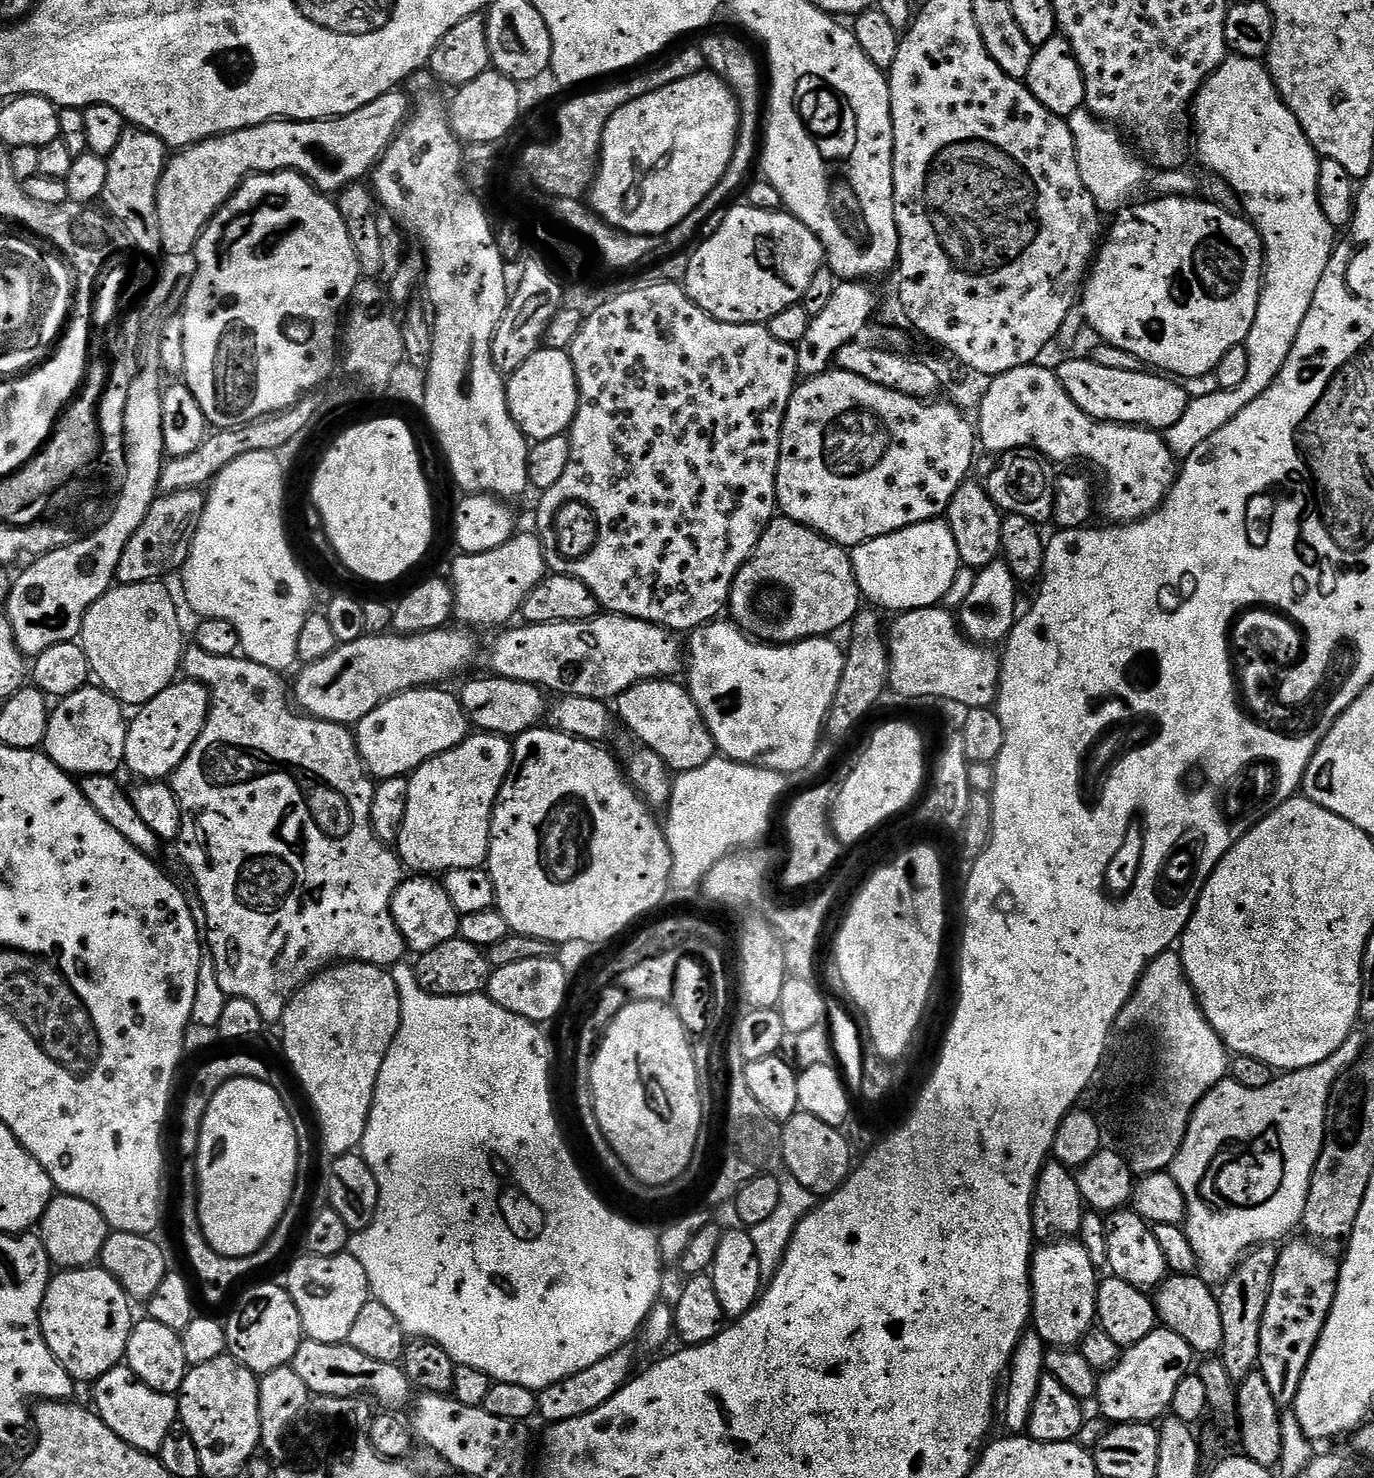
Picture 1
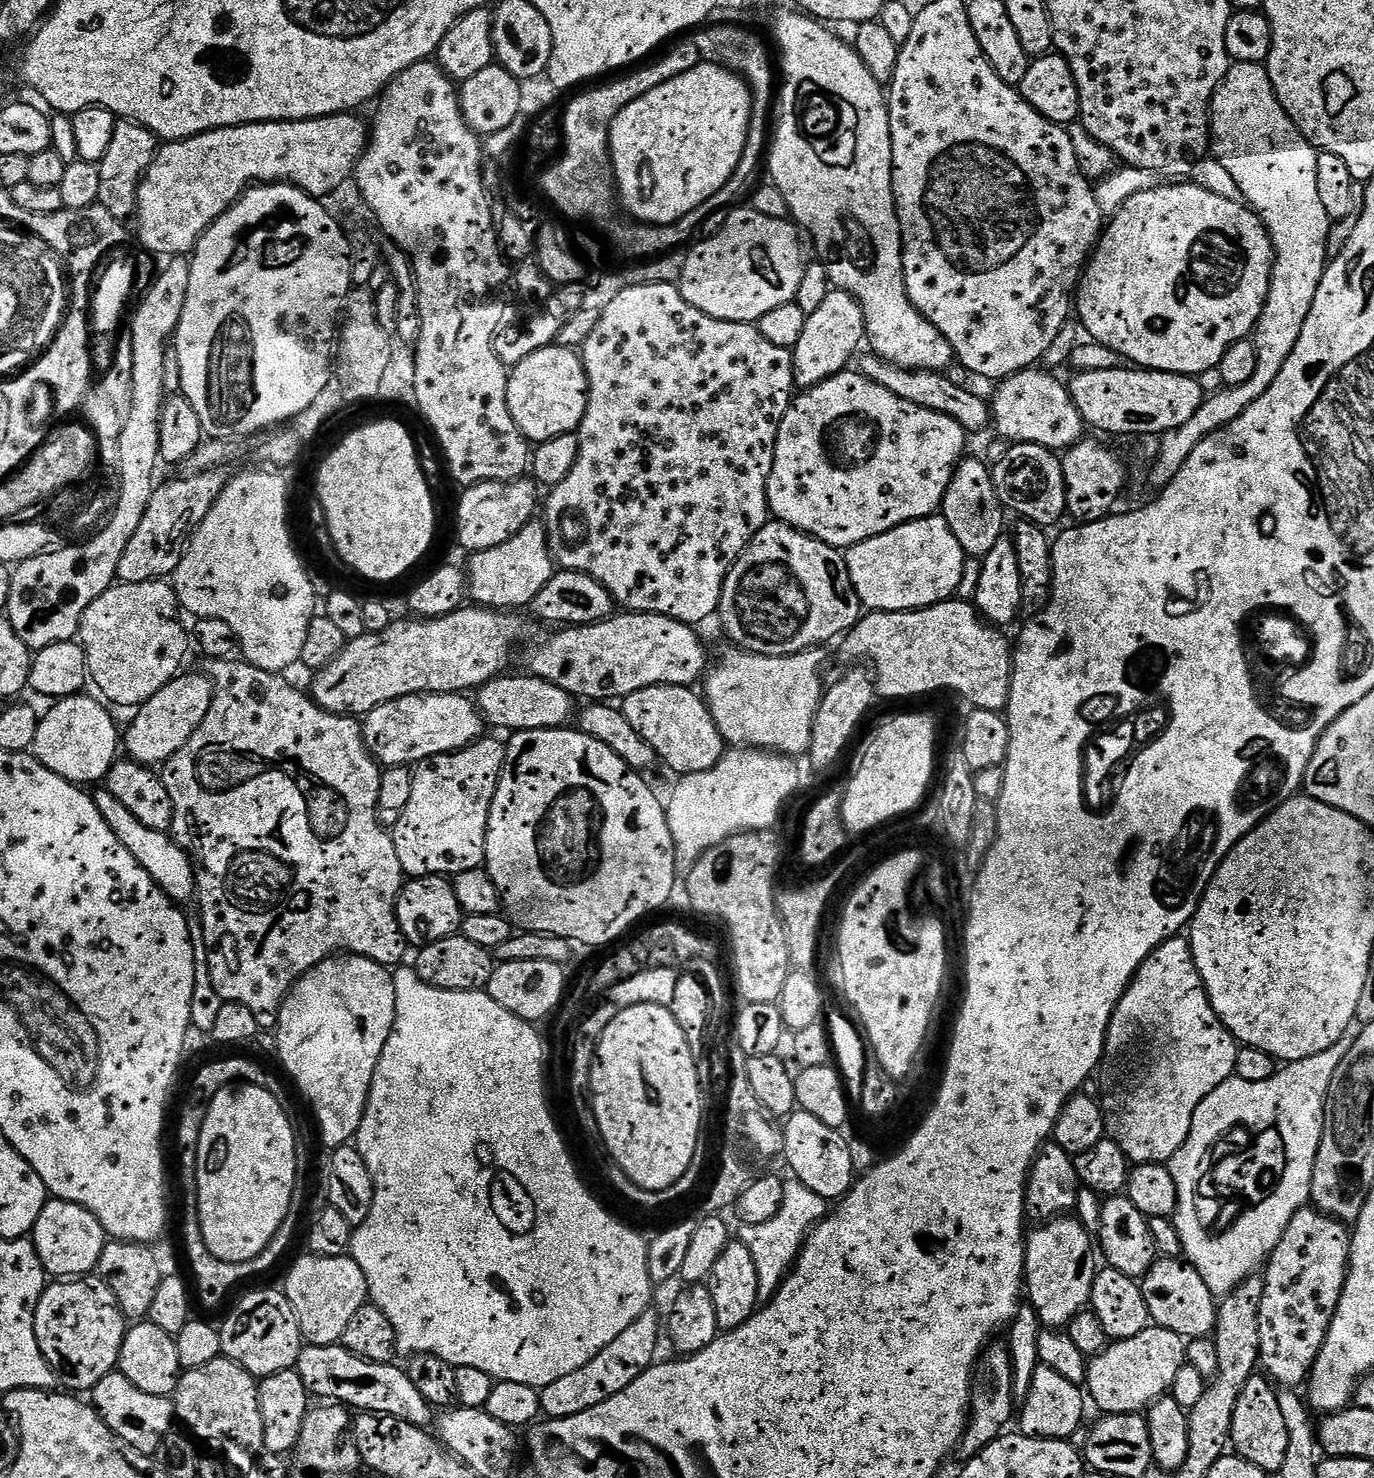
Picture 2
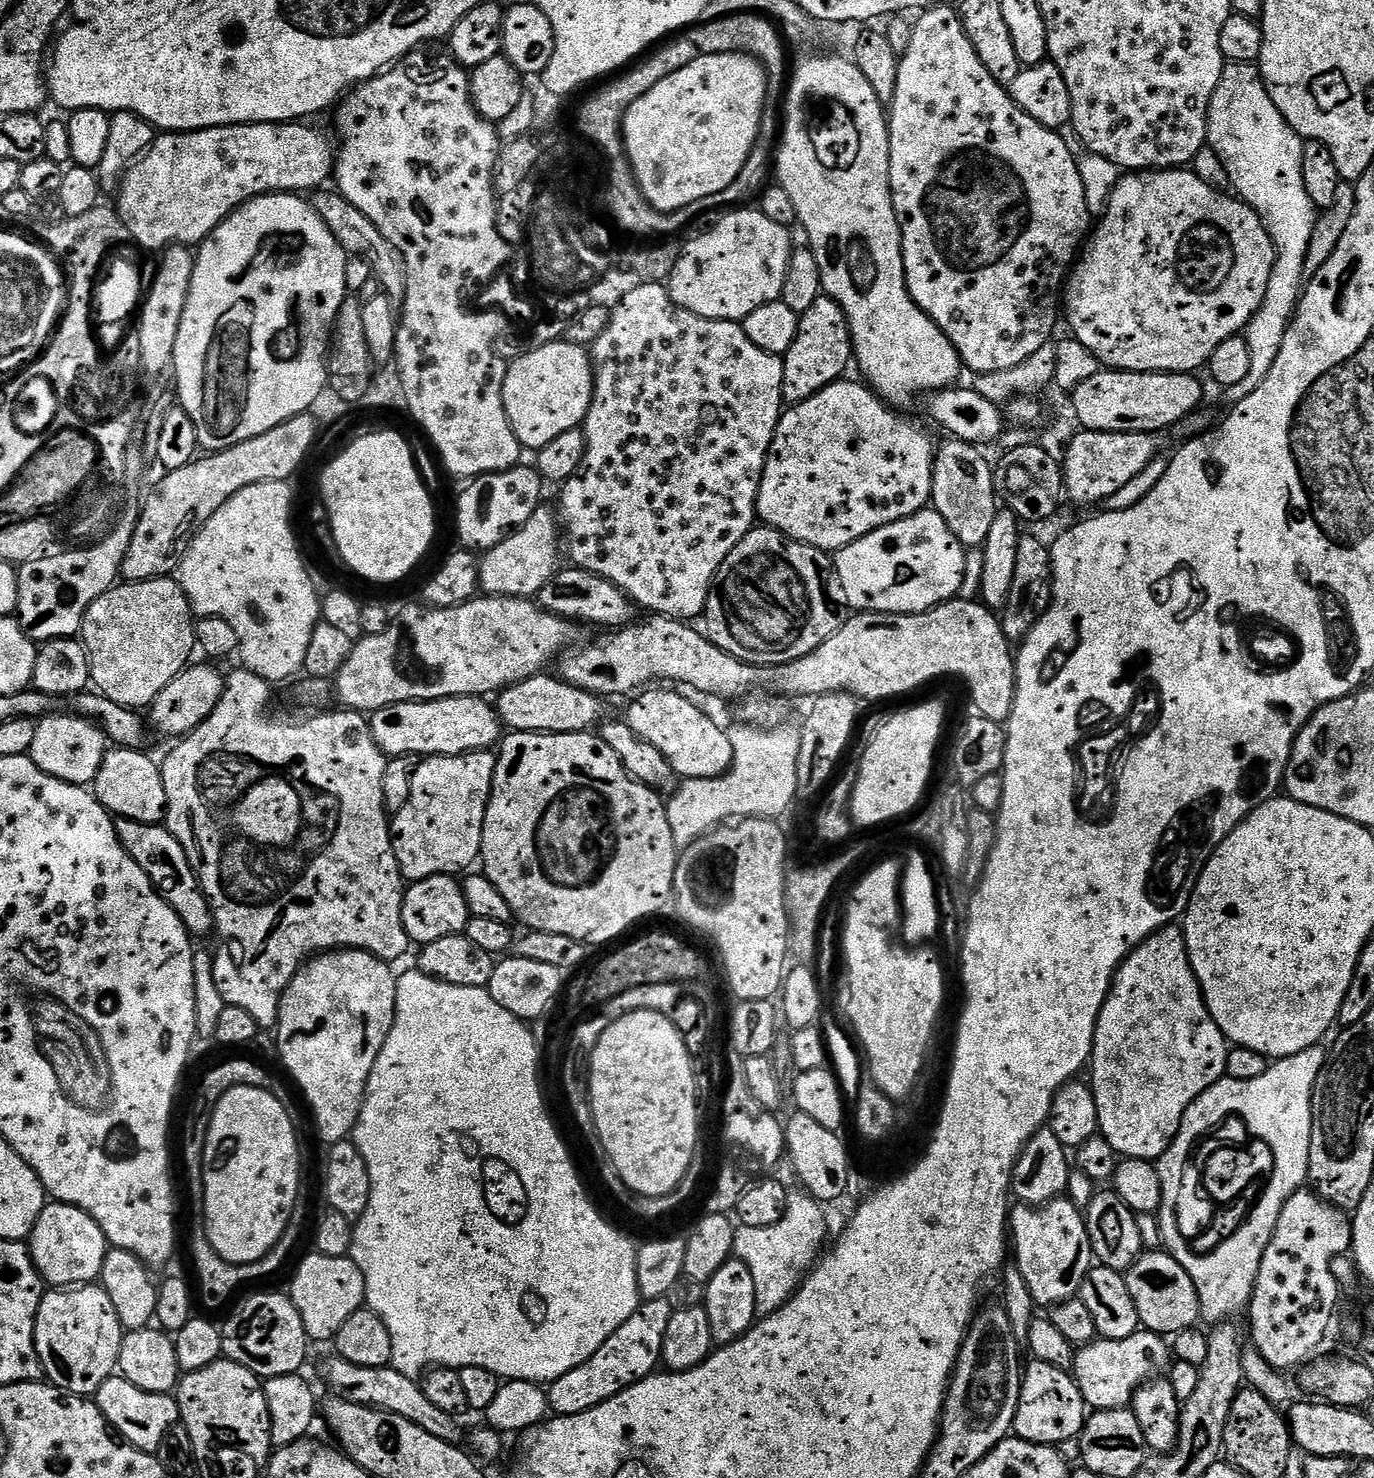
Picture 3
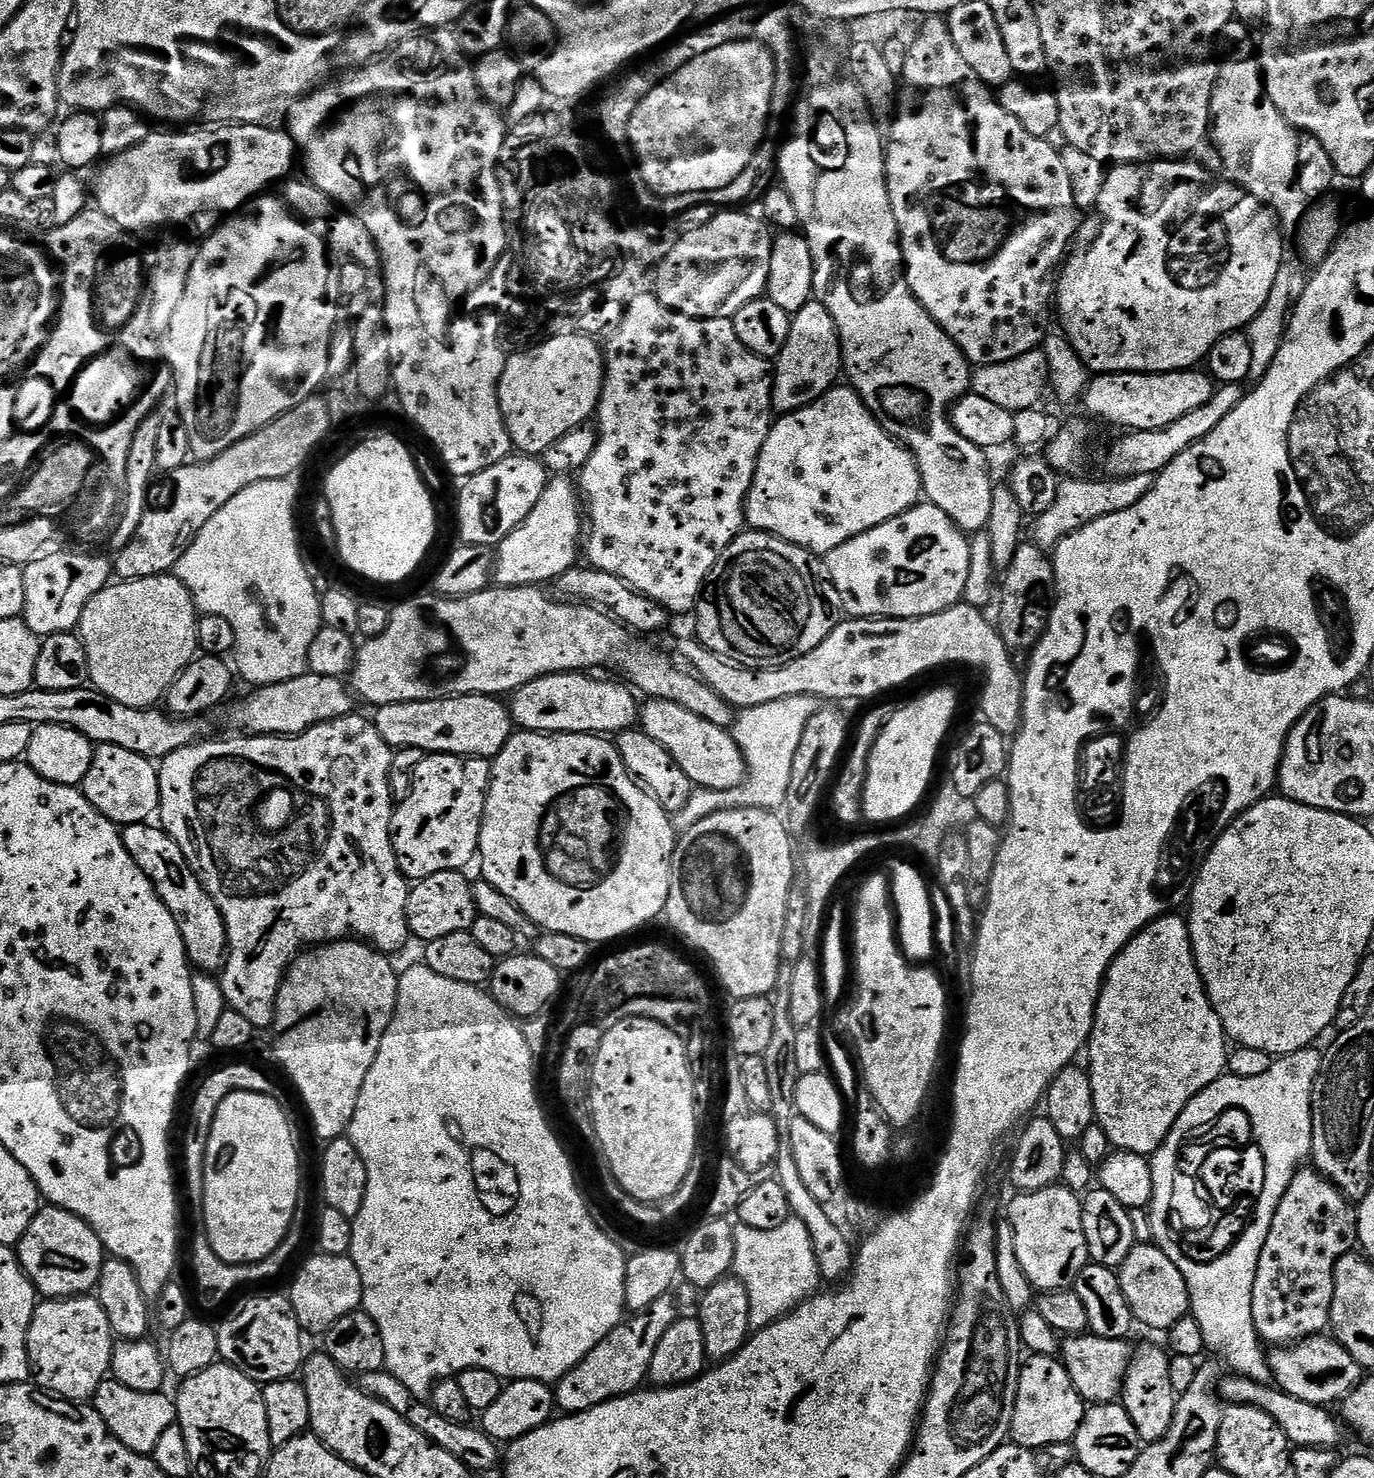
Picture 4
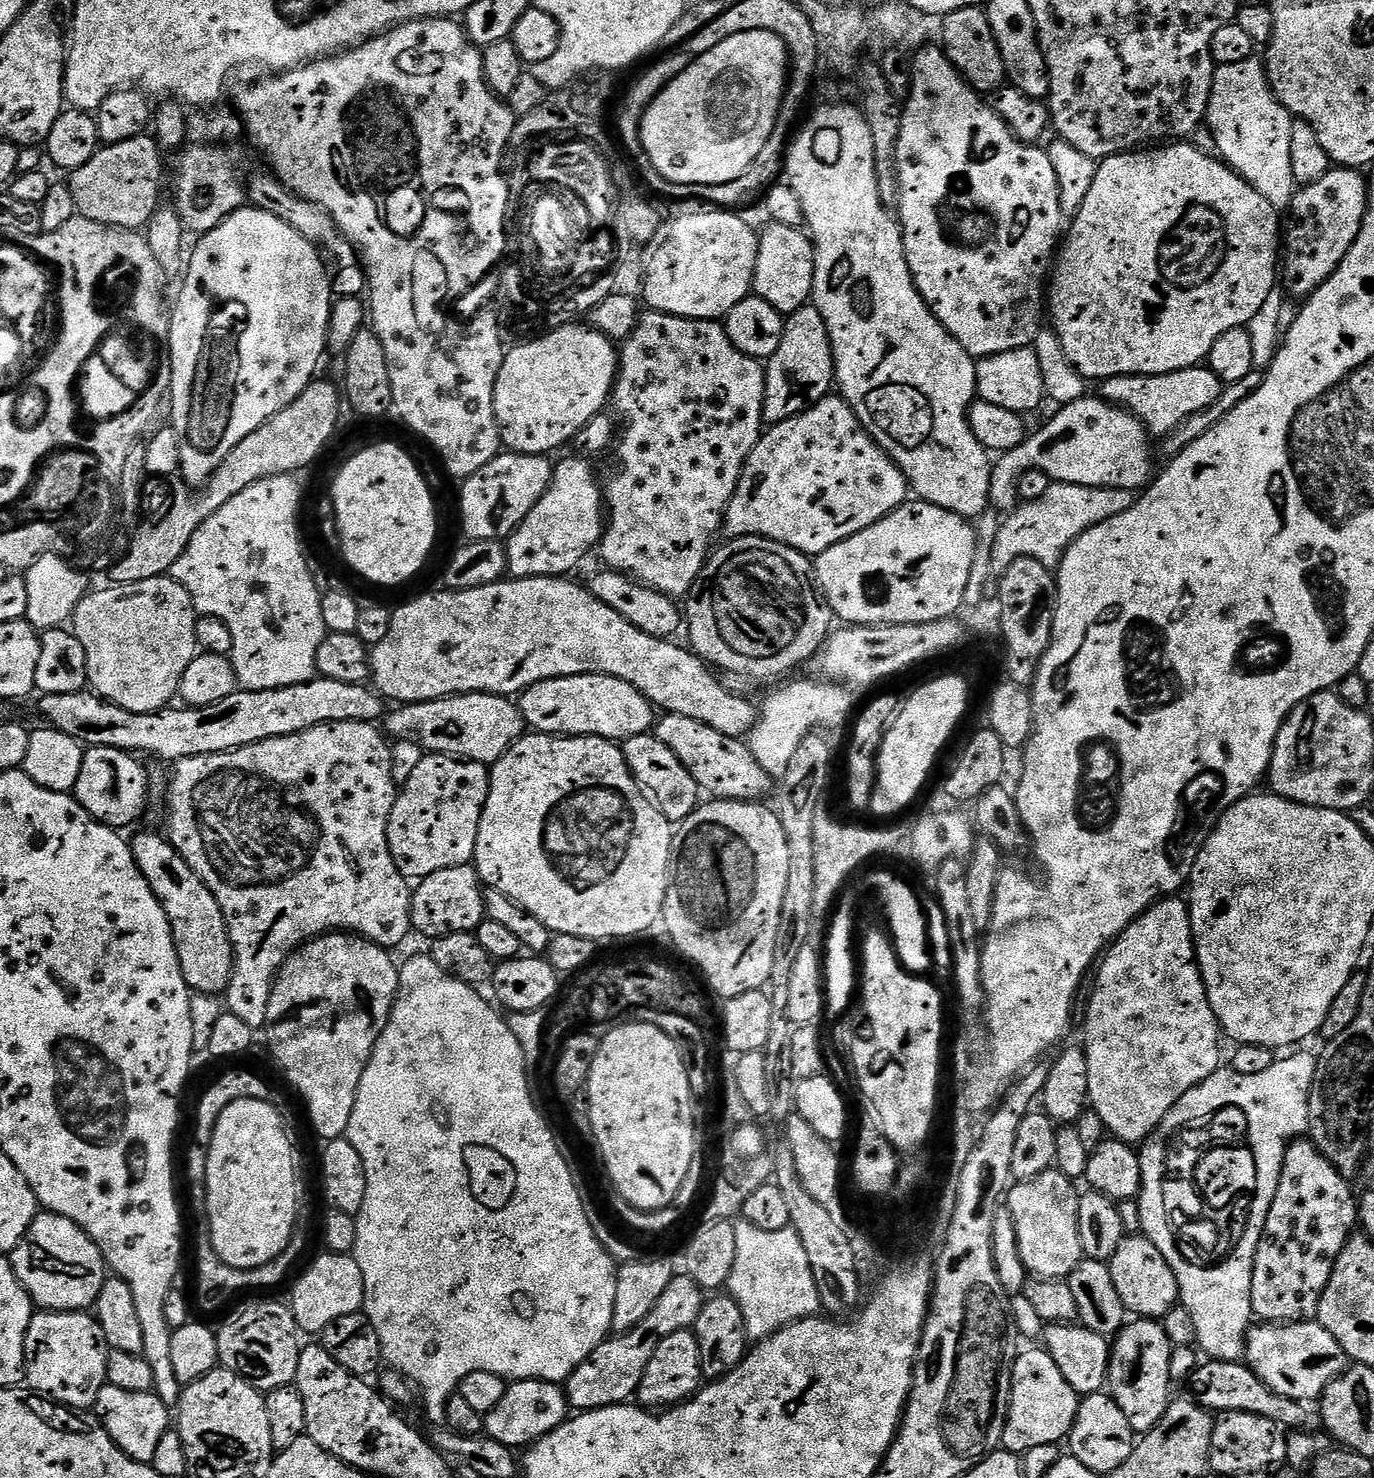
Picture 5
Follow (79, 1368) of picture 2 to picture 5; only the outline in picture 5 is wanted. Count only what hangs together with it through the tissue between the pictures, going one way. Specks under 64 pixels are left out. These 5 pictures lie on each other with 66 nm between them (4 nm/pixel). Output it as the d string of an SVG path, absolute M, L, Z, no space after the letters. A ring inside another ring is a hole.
M40 1310L35 1313L26 1330L24 1343L24 1363L26 1365L26 1384L44 1396L53 1396L64 1404L95 1405L96 1396L108 1378L108 1339L99 1321L91 1311L50 1312Z

